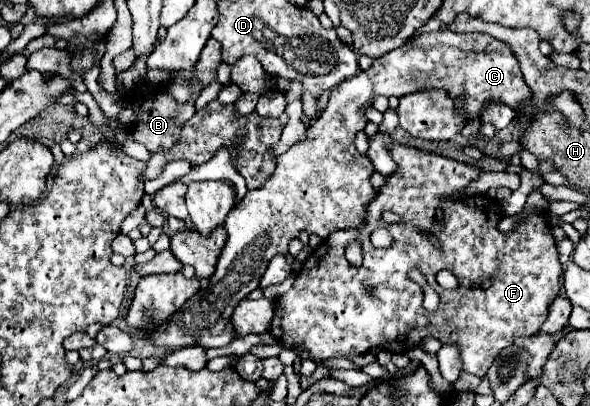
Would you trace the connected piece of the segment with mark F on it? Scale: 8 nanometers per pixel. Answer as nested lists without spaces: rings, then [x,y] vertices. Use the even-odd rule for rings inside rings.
[[[391,143],[389,153],[391,153],[393,161],[397,163],[397,171],[391,173],[391,175],[387,175],[387,177],[385,177],[385,183],[377,189],[375,199],[373,199],[373,201],[369,203],[369,207],[367,207],[363,225],[361,225],[361,227],[353,227],[353,229],[337,229],[337,231],[333,231],[333,233],[307,257],[307,261],[303,263],[299,275],[295,277],[293,287],[291,287],[287,293],[283,293],[283,295],[279,297],[279,301],[275,299],[275,315],[273,315],[269,333],[273,335],[273,339],[275,339],[277,343],[281,343],[281,345],[285,345],[285,347],[303,347],[303,349],[307,349],[309,355],[311,355],[311,361],[315,361],[315,363],[323,363],[323,361],[327,361],[327,359],[353,359],[353,357],[357,357],[357,355],[369,353],[369,351],[375,349],[375,347],[381,347],[381,349],[391,351],[391,353],[407,353],[407,351],[419,347],[425,337],[435,337],[435,339],[439,339],[443,345],[455,345],[455,347],[459,347],[461,361],[463,361],[463,371],[469,371],[469,373],[473,373],[473,375],[477,375],[477,377],[485,377],[485,375],[487,375],[487,369],[491,367],[493,359],[497,357],[497,353],[499,353],[501,349],[513,345],[513,341],[515,341],[517,337],[527,337],[527,335],[539,333],[543,321],[545,321],[547,315],[549,315],[549,305],[559,297],[563,265],[561,265],[561,261],[559,261],[559,251],[557,251],[557,245],[555,245],[555,237],[553,237],[553,233],[551,233],[551,225],[547,223],[545,213],[531,213],[531,215],[527,215],[513,231],[501,233],[501,231],[497,229],[497,225],[499,225],[499,221],[503,219],[503,211],[501,211],[497,199],[491,199],[491,197],[485,197],[485,195],[467,195],[467,193],[465,193],[465,189],[471,185],[471,181],[477,181],[477,179],[481,177],[481,173],[483,173],[481,167],[477,167],[477,165],[467,165],[467,163],[461,163],[461,161],[457,161],[457,159],[449,159],[449,157],[443,157],[443,155],[437,155],[437,153],[429,153],[429,151],[423,151],[423,149],[417,149],[417,147],[409,147],[409,145],[403,145],[403,143]],[[437,209],[441,209],[441,211],[445,213],[445,223],[443,223],[443,225],[435,225]],[[383,211],[393,211],[393,213],[401,215],[401,223],[395,223],[395,225],[383,223],[383,221],[381,221],[381,213],[383,213]],[[377,227],[385,227],[385,229],[393,235],[393,245],[391,245],[391,247],[387,247],[387,249],[373,247],[373,243],[371,243],[371,233],[373,233]],[[429,235],[439,241],[439,247],[433,245],[433,241],[429,239]],[[353,239],[361,239],[361,243],[363,243],[363,265],[361,265],[361,267],[355,267],[355,265],[351,265],[351,263],[345,259],[345,247],[347,247]],[[411,269],[419,269],[419,271],[425,275],[427,283],[439,293],[441,303],[439,303],[439,307],[437,307],[435,313],[427,313],[427,311],[423,309],[423,289],[421,289],[421,285],[417,285],[415,281],[409,279],[409,271],[411,271]],[[441,269],[451,271],[451,273],[459,279],[459,287],[457,287],[457,289],[447,291],[447,289],[443,289],[443,287],[435,281],[435,277],[437,277],[437,273],[439,273]],[[485,281],[489,281],[489,289],[479,289],[479,287],[477,287],[477,289],[469,289],[469,285],[483,285]]]

